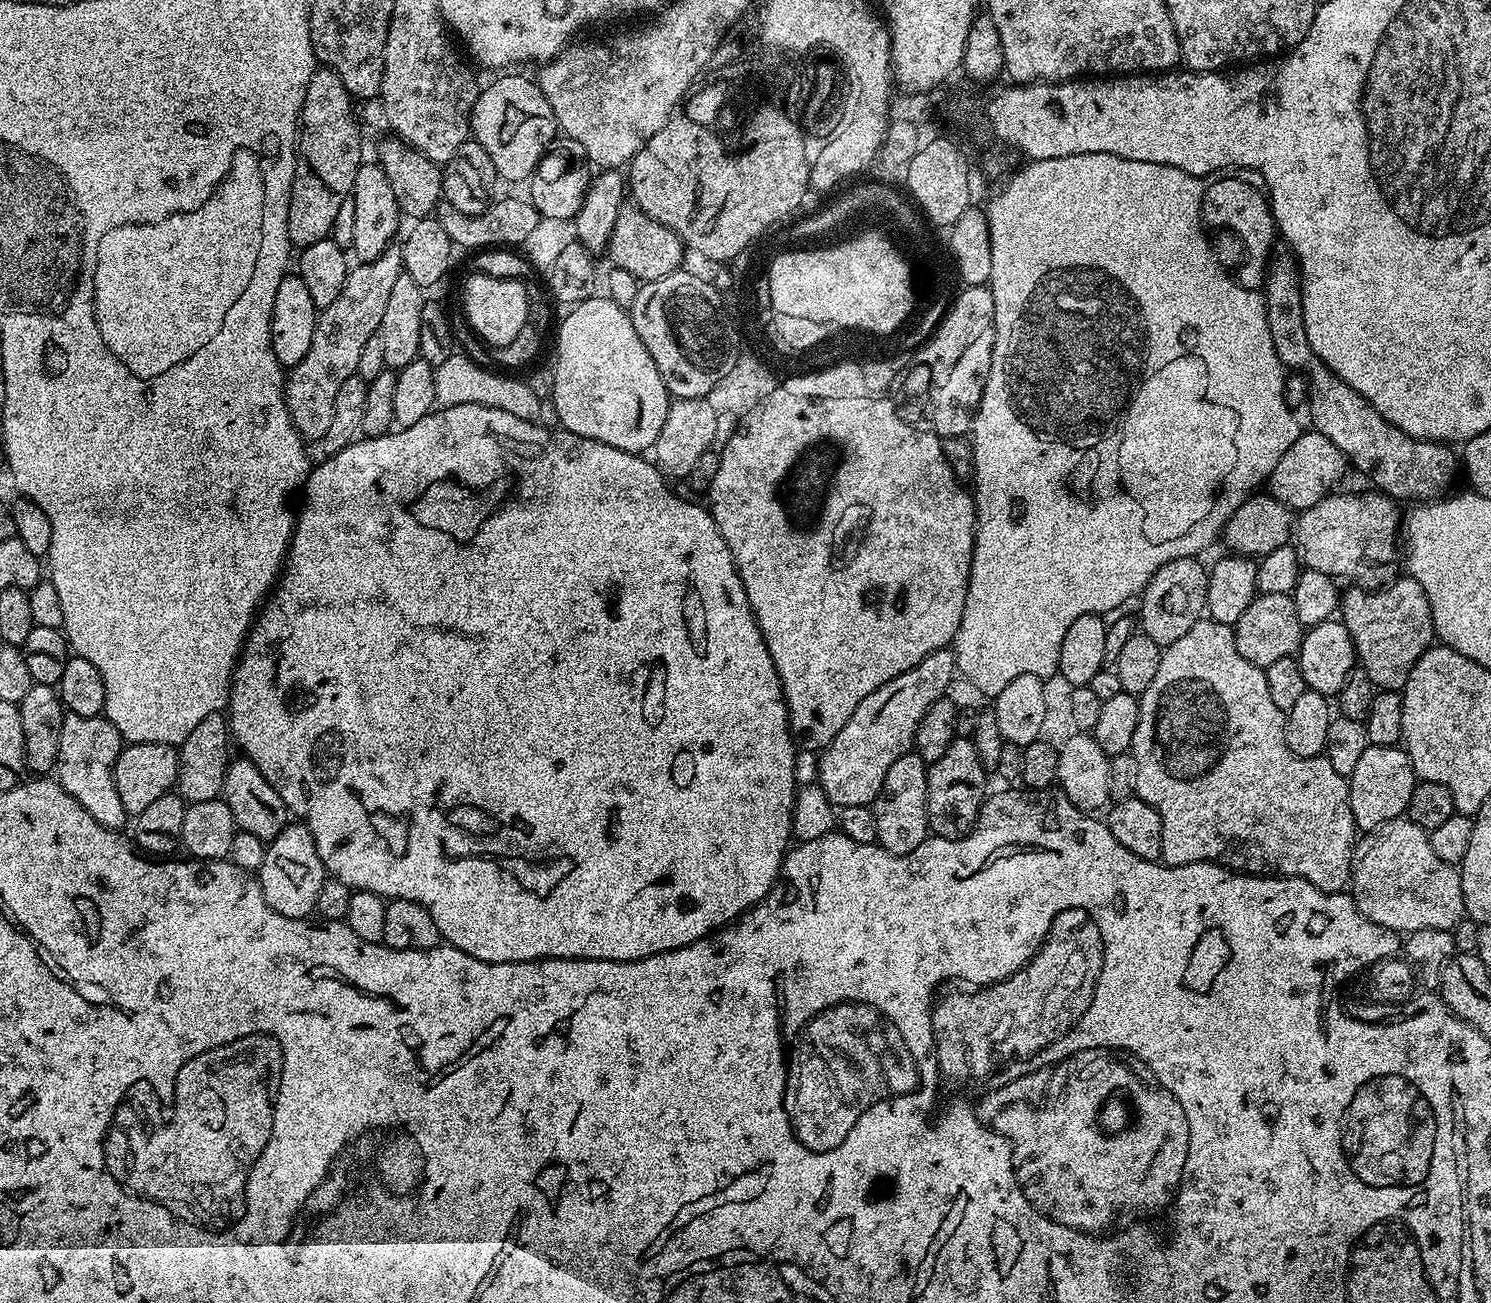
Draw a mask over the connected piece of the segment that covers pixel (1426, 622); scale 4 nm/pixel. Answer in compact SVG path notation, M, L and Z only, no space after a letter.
M1410 574L1401 575L1379 588L1352 586L1349 589L1341 595L1338 616L1354 642L1359 667L1363 668L1377 690L1400 692L1406 686L1406 678L1410 678L1410 670L1414 670L1414 662L1418 662L1421 654L1434 644L1432 611L1426 590L1422 590L1420 583Z

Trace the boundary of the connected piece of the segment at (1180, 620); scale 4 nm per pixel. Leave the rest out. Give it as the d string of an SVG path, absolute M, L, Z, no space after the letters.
M1194 556L1178 558L1166 562L1145 586L1140 596L1141 606L1138 613L1138 628L1141 633L1162 646L1178 642L1194 622L1202 619L1208 603L1209 569L1200 565L1201 561Z

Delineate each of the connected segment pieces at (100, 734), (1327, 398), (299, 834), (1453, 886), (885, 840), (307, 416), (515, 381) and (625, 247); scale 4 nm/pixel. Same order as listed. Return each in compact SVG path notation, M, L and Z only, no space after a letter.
M65 711L62 722L62 738L58 738L58 758L54 769L55 779L71 796L104 828L123 829L128 811L118 798L114 786L114 766L120 756L122 741L118 730L103 715L83 716Z
M1285 254L1281 260L1273 259L1271 263L1267 265L1267 276L1264 279L1262 287L1262 295L1264 298L1264 305L1266 306L1266 326L1270 326L1270 342L1274 346L1274 354L1278 354L1281 365L1285 369L1297 368L1298 371L1304 372L1304 376L1308 379L1308 412L1312 415L1311 427L1318 434L1322 434L1326 438L1330 438L1330 442L1334 442L1334 446L1338 446L1338 450L1342 450L1344 459L1348 461L1349 465L1353 469L1357 468L1364 476L1372 476L1372 480L1377 489L1383 495L1392 497L1397 502L1403 502L1403 500L1412 500L1408 502L1427 502L1429 500L1441 499L1449 491L1448 488L1456 480L1456 472L1458 476L1458 456L1456 456L1451 447L1447 443L1437 442L1434 440L1416 440L1410 434L1406 434L1402 430L1398 430L1398 426L1394 426L1390 422L1386 422L1386 418L1382 418L1382 414L1378 414L1378 410L1374 410L1374 406L1370 406L1366 402L1366 398L1362 398L1362 394L1358 394L1358 390L1350 390L1350 386L1346 386L1346 382L1342 382L1342 378L1338 378L1334 375L1329 368L1327 368L1322 362L1322 358L1318 358L1318 354L1314 354L1314 350L1310 350L1310 341L1306 339L1306 326L1302 322L1302 290L1300 289L1300 265L1295 256L1291 254Z
M290 822L282 834L267 841L267 845L266 858L258 873L259 892L266 898L266 906L286 918L302 920L311 917L315 913L318 890L322 890L326 873L310 830L303 822Z
M1407 818L1386 822L1365 831L1357 839L1356 848L1352 851L1350 895L1356 902L1356 909L1370 918L1370 922L1378 922L1378 926L1401 934L1418 930L1452 932L1466 916L1459 871L1453 865L1442 862L1438 854L1434 854L1434 846L1430 846L1426 829Z
M915 750L902 754L894 766L890 766L890 774L886 774L886 782L882 782L882 790L870 805L876 841L891 856L905 856L918 850L924 840L929 839L928 799L926 798L926 782L928 781L928 765L925 764Z
M399 247L388 248L378 258L357 263L348 273L342 294L338 294L330 306L319 309L314 338L310 342L310 350L306 350L306 358L287 369L284 377L288 410L305 441L318 442L326 430L330 430L338 389L342 387L342 382L346 382L346 378L356 375L358 358L362 355L366 341L379 333L390 290L403 272L404 259Z
M453 354L446 362L435 365L436 377L434 390L437 405L449 408L455 404L481 404L498 410L506 410L506 414L514 414L514 418L535 421L540 412L542 400L530 390L527 379L516 374L501 374L499 371L487 372L480 364L475 364L468 356Z
M635 202L625 203L624 207L618 210L618 222L614 222L614 230L610 234L610 242L606 249L606 256L609 256L611 267L630 270L641 282L666 278L672 272L681 271L686 249L678 234L662 222L650 218Z

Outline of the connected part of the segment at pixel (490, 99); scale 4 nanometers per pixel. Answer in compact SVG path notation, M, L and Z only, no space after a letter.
M500 74L493 84L484 84L472 107L471 139L477 140L490 159L501 181L527 181L544 157L548 145L558 136L558 125L546 94L542 94L535 79Z

